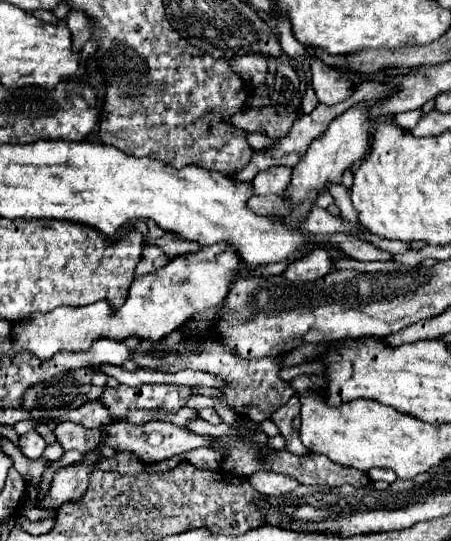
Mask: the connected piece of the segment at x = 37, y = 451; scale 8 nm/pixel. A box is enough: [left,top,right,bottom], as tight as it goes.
[18,430,46,460]

